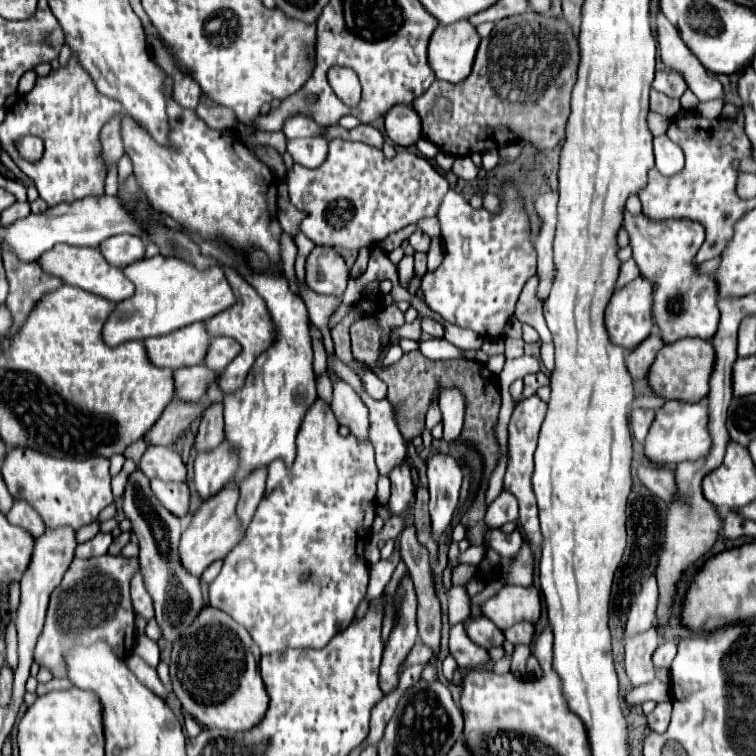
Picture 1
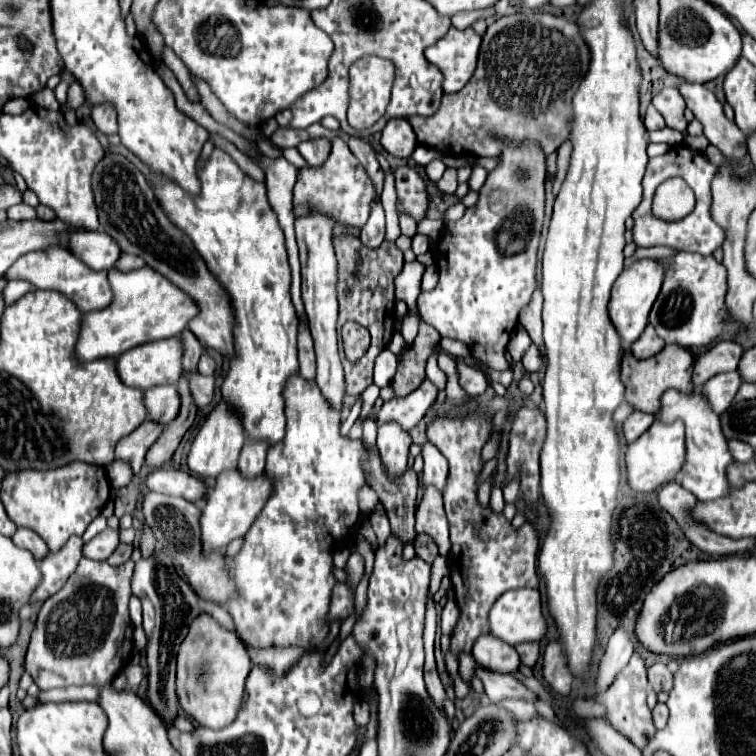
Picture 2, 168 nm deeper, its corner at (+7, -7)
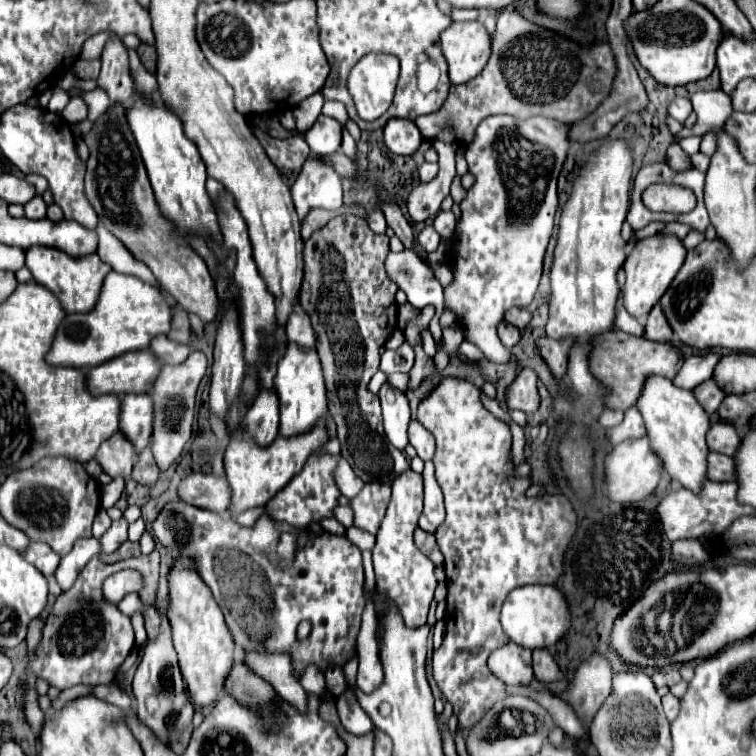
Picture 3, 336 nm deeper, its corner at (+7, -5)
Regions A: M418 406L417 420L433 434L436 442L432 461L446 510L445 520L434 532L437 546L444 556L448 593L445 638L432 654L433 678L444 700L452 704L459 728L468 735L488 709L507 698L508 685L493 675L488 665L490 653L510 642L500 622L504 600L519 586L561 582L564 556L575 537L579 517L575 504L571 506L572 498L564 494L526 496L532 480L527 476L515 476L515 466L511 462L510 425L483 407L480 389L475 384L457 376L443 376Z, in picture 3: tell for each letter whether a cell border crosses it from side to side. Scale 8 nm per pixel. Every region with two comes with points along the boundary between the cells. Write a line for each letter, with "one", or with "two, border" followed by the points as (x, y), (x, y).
A: one

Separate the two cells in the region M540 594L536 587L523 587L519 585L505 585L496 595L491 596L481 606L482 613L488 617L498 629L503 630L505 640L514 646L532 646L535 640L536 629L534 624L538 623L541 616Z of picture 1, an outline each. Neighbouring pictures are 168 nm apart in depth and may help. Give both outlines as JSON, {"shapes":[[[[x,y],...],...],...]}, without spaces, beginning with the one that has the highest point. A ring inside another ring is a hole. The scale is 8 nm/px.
{"shapes":[[[[505,585],[481,606],[482,613],[498,629],[509,629],[515,623],[538,623],[541,616],[540,594],[536,587]]],[[[529,622],[515,623],[509,629],[503,630],[505,640],[514,646],[532,646],[535,640],[536,629],[534,624]]]]}

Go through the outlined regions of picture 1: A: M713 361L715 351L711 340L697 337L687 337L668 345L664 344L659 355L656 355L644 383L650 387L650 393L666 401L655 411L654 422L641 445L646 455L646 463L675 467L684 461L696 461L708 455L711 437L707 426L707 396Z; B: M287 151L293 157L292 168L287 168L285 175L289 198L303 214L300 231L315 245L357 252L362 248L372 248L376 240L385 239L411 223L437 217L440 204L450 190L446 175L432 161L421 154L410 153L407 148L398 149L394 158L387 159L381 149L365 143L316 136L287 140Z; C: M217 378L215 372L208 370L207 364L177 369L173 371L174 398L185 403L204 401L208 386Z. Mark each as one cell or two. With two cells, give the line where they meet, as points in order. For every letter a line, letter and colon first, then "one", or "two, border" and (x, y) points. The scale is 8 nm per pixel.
A: two, border (706, 398), (704, 397), (695, 402), (673, 399), (666, 401)
B: two, border (329, 140), (326, 158), (318, 166), (311, 168), (299, 162), (293, 162)
C: one

